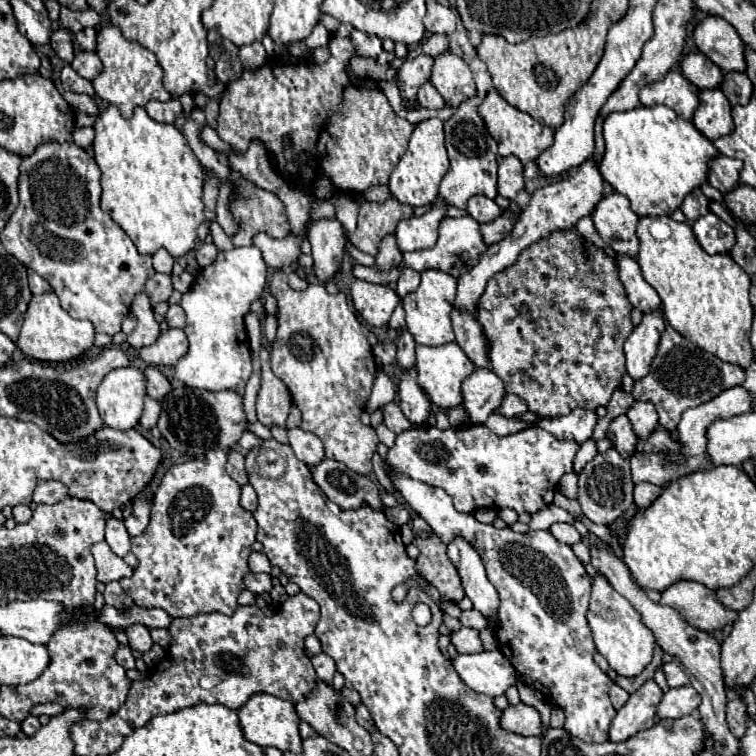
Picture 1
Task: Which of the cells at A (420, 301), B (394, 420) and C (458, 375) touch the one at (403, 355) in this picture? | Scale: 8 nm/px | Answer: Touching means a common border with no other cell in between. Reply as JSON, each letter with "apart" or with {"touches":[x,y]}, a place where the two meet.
{"A":{"touches":[411,335]},"B":"apart","C":{"touches":[415,355]}}

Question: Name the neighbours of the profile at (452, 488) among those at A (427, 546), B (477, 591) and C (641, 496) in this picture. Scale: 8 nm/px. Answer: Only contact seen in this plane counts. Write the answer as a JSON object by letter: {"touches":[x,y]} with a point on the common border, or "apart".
{"A":"apart","B":"apart","C":"apart"}

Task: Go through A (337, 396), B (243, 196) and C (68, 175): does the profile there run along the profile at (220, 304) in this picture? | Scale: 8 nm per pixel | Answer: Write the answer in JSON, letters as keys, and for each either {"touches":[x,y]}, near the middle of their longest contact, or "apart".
{"A":{"touches":[267,284]},"B":{"touches":[243,246]},"C":"apart"}

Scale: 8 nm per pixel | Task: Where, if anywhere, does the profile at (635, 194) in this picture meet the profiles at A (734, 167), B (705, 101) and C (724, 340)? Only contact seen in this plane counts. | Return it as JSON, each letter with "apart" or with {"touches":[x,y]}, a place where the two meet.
{"A":{"touches":[709,166]},"B":{"touches":[700,131]},"C":{"touches":[655,216]}}

